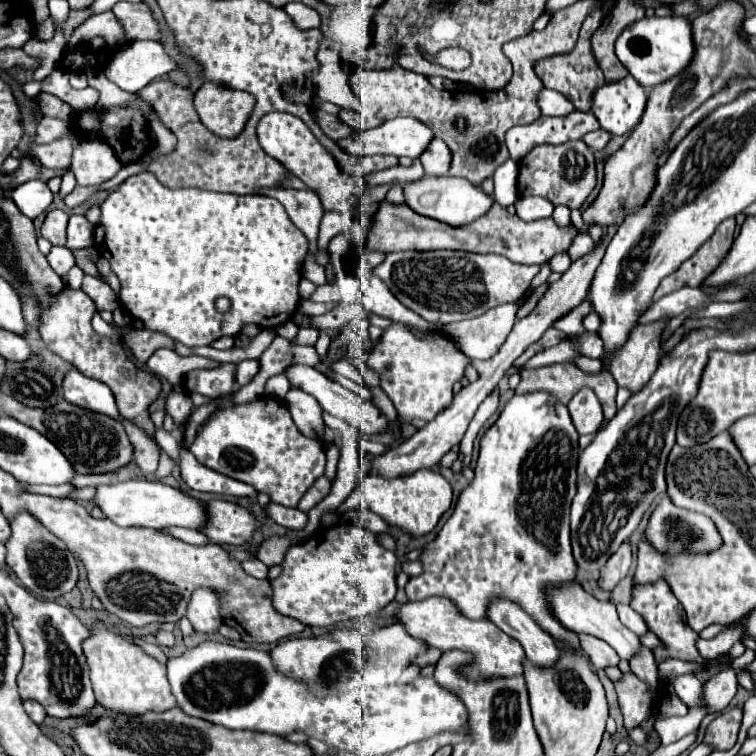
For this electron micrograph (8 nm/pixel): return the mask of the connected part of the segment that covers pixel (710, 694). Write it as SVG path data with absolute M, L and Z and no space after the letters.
M725 666L705 682L705 702L709 706L709 712L717 710L721 712L723 708L727 708L735 692L737 692L737 672L733 666Z

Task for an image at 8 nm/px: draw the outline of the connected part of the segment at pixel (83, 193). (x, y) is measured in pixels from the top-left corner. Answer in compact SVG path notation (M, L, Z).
M75 186L75 190L64 199L65 204L69 208L75 208L75 206L79 206L83 200L87 200L87 196L91 196L93 192L95 192L97 188L93 186L93 188L83 188L83 186Z

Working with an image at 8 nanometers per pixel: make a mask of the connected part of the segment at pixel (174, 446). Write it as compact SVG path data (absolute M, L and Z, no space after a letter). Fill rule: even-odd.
M158 429L155 433L155 439L162 450L164 450L172 460L179 457L179 445L176 439L165 430Z

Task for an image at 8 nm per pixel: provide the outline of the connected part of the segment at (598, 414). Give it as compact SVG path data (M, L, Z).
M581 388L571 400L569 400L569 414L573 418L573 424L579 434L591 434L599 428L603 420L601 404L593 390Z

